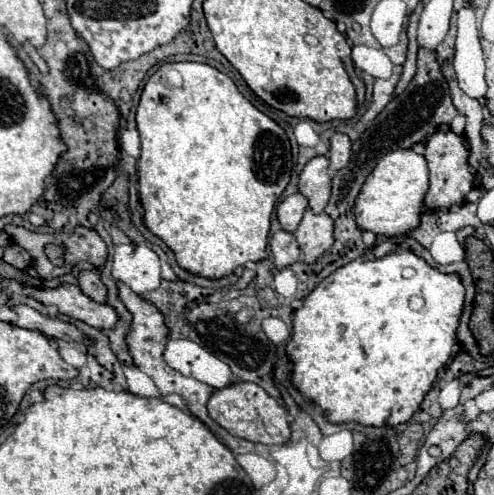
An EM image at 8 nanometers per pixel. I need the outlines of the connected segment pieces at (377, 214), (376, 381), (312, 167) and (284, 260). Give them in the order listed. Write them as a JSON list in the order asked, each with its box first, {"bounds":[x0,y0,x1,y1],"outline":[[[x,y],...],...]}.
[{"bounds":[356,149,428,235],"outline":[[[398,149],[384,155],[368,175],[356,199],[356,223],[360,229],[374,231],[376,235],[404,235],[420,225],[424,209],[424,195],[428,191],[428,165],[424,155],[412,149]]]},{"bounds":[288,250,466,427],"outline":[[[396,250],[388,253],[384,257],[375,258],[371,253],[350,261],[348,265],[342,265],[336,269],[332,275],[328,275],[306,299],[304,307],[294,311],[294,335],[288,341],[288,355],[294,361],[294,371],[292,371],[292,383],[294,387],[312,399],[320,409],[326,413],[326,419],[330,423],[360,423],[360,425],[370,425],[370,427],[386,427],[386,425],[398,425],[406,423],[414,411],[420,407],[424,395],[430,391],[432,383],[438,377],[438,371],[448,363],[452,355],[452,345],[456,341],[456,329],[464,311],[464,297],[466,289],[462,285],[460,275],[456,273],[442,273],[436,267],[430,267],[422,257],[414,255],[409,250]]]},{"bounds":[298,155,332,213],"outline":[[[326,155],[312,157],[306,167],[300,173],[298,189],[302,195],[308,197],[310,209],[314,213],[322,213],[332,191],[332,179],[330,179],[330,161]]]},{"bounds":[270,229,302,269],"outline":[[[280,229],[280,231],[276,231],[272,235],[270,249],[272,249],[272,255],[276,259],[276,267],[278,269],[288,267],[288,265],[296,263],[298,259],[302,259],[302,253],[300,253],[300,247],[296,245],[294,233],[288,233],[284,229]]]}]

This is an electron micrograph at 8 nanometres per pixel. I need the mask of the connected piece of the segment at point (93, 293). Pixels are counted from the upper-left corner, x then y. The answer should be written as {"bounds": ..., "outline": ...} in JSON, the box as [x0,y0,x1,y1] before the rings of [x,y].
{"bounds":[78,269,106,303],"outline":[[[98,269],[82,271],[78,281],[80,281],[82,291],[84,291],[88,297],[92,297],[92,299],[98,301],[98,303],[104,303],[104,301],[106,301],[106,285],[102,283]]]}

